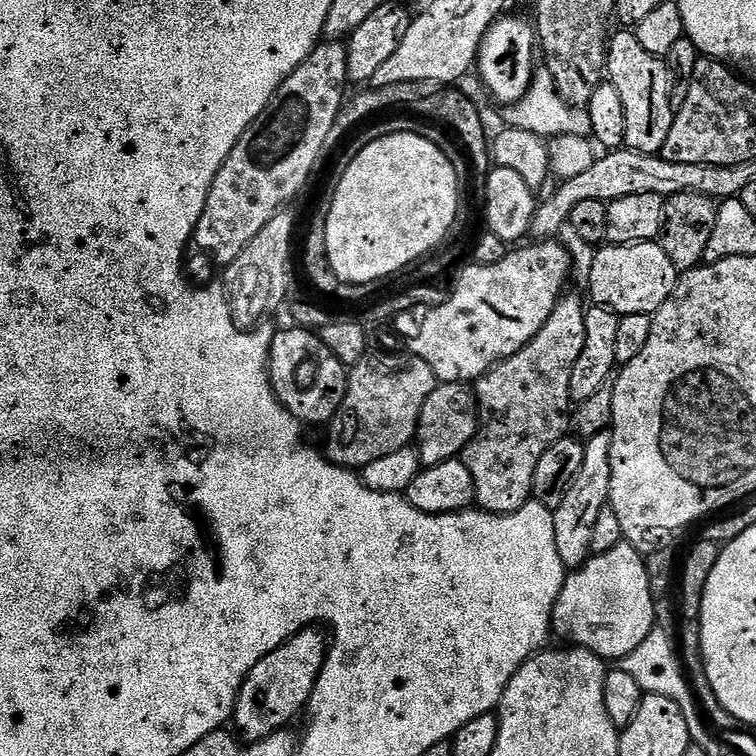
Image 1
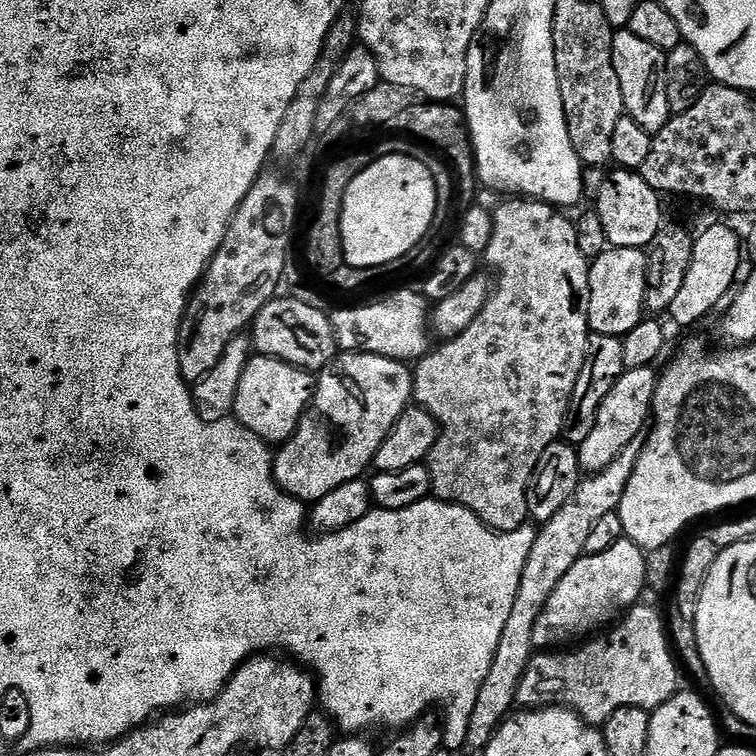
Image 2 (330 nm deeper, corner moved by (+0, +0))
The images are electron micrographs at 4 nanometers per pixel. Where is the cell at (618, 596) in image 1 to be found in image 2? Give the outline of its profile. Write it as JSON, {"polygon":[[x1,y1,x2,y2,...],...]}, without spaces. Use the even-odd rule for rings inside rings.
{"polygon":[[627,538,614,542,614,546,610,546,610,550,602,550,602,554,581,556,578,562,574,562,574,566,570,566,570,570,566,570,566,578,562,578,562,582,558,582,554,594,550,594,550,602,546,602,546,610,542,610,542,614,534,626,534,649,556,650,561,646,571,645,581,638,588,638,599,633,603,629,600,628,603,624,611,625,613,622,619,621,628,609,641,603,640,595,648,583,647,561,645,549]]}

